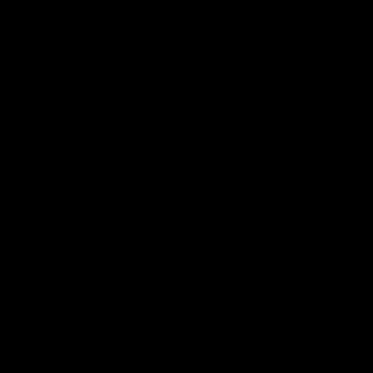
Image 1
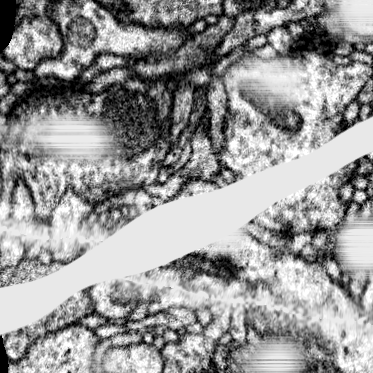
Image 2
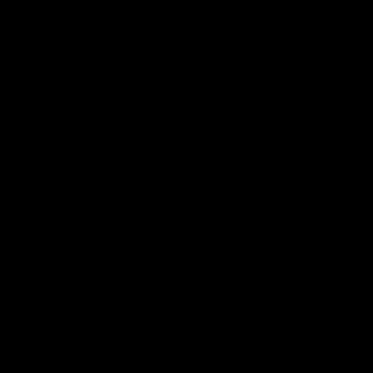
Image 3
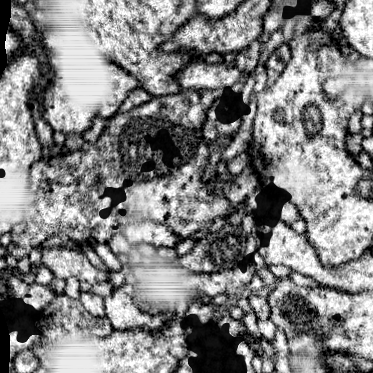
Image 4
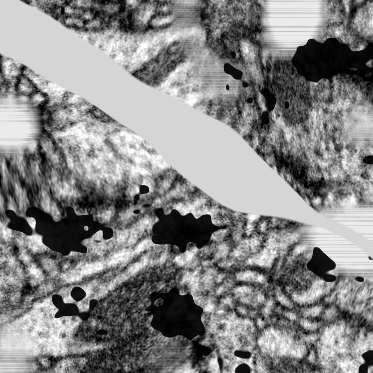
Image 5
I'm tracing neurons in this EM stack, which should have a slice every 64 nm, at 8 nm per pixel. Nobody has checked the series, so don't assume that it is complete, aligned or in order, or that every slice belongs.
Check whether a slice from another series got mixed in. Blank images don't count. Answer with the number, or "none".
none

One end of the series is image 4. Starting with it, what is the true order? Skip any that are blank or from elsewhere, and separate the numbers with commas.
4, 2, 5

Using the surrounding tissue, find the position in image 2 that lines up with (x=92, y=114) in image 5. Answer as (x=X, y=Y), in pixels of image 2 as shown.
(x=296, y=125)

